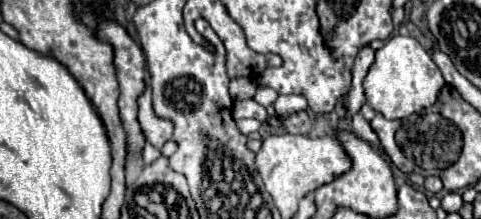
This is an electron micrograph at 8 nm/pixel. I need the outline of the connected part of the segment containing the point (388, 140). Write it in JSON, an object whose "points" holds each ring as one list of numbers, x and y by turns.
{"points":[[377,114,377,116,371,120,371,128,377,132,377,136,379,136,379,140,381,140,387,156,391,158,391,162,393,162,395,166,399,166,399,168,405,166,409,160,405,158,405,154,401,152,401,148,399,148,397,142,395,142,395,132,399,130,399,120,387,120,385,116]]}

